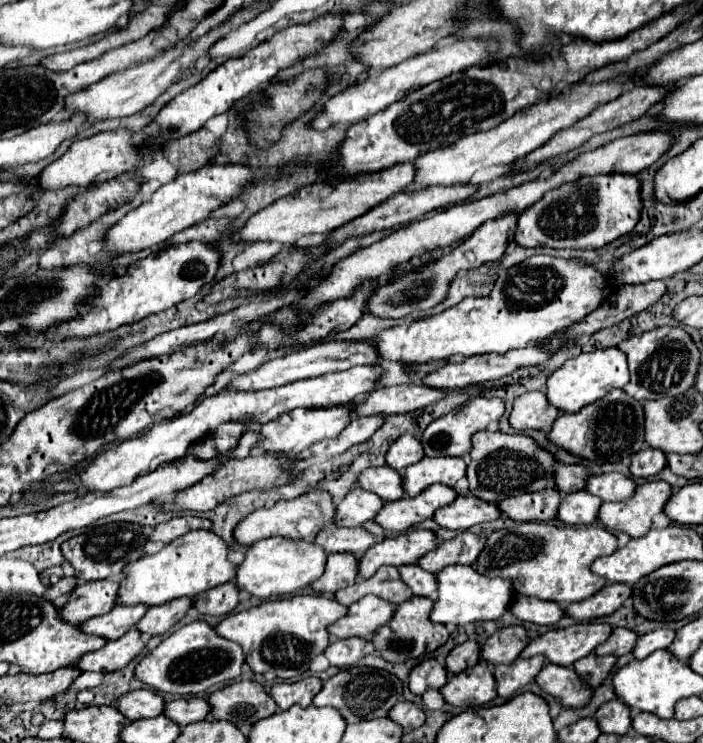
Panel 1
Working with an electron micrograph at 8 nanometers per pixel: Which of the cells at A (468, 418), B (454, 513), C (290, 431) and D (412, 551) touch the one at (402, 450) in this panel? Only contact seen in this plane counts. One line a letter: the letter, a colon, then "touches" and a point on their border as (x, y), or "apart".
A: touches (423, 446)
B: apart
C: apart
D: apart

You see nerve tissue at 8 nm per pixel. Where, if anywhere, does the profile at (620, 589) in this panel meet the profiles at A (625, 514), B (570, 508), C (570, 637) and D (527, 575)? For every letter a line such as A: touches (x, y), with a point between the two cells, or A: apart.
A: apart
B: apart
C: touches (589, 621)
D: touches (587, 598)

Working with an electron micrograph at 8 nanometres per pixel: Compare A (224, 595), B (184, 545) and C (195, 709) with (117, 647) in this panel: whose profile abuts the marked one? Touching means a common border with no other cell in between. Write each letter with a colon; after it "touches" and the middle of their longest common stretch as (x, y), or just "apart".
A: apart
B: apart
C: apart

